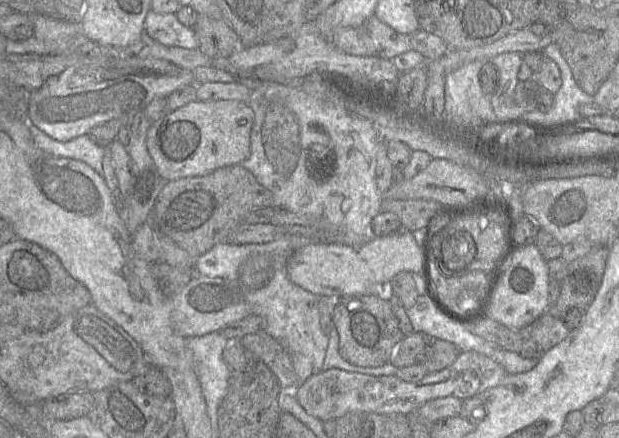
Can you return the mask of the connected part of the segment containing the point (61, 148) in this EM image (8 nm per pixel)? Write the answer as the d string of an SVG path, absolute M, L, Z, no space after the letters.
M31 121L28 128L34 143L40 149L57 157L82 161L103 176L104 148L97 145L88 135L62 142L48 136Z

